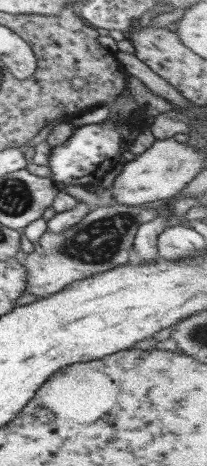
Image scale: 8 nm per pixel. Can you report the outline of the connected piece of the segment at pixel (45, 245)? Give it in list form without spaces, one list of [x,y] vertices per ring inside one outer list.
[[[113,204],[109,207],[97,207],[93,211],[88,211],[79,223],[71,225],[69,229],[61,233],[51,233],[44,231],[42,235],[33,243],[33,250],[30,253],[19,253],[16,256],[25,266],[25,292],[35,295],[35,297],[45,297],[49,294],[61,291],[63,287],[68,287],[73,281],[91,277],[95,273],[103,273],[113,269],[115,266],[125,265],[127,263],[127,249],[129,249],[133,234],[142,223],[149,223],[157,217],[165,217],[171,213],[171,210],[161,207],[157,204],[154,209],[141,209],[139,206],[125,206]]]

